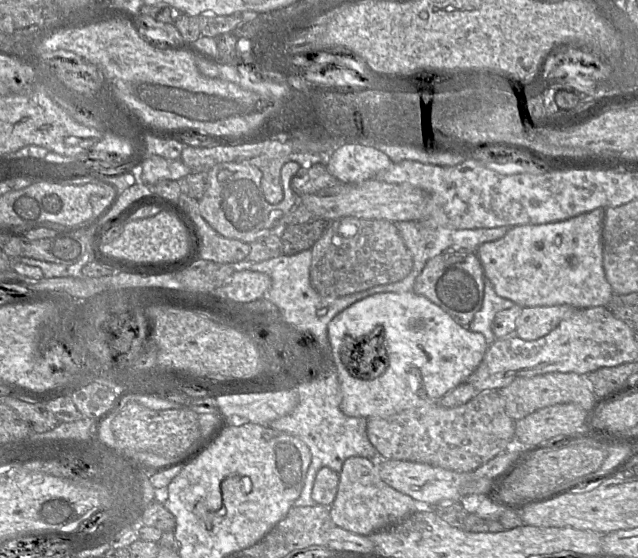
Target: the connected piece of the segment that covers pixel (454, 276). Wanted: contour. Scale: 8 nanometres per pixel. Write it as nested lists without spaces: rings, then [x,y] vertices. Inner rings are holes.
[[[448,249],[426,263],[416,278],[412,291],[439,306],[461,326],[468,327],[483,301],[484,272],[482,264],[476,252]]]

